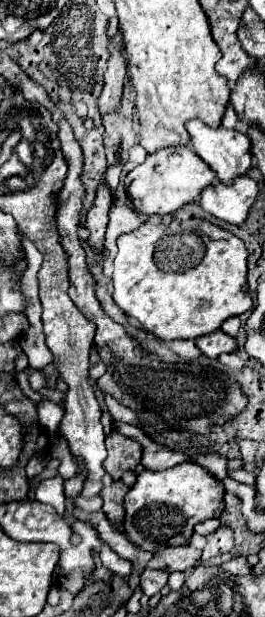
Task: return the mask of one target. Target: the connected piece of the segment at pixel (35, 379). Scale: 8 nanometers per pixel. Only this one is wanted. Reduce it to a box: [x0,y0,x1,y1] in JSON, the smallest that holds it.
[28,371,46,391]

